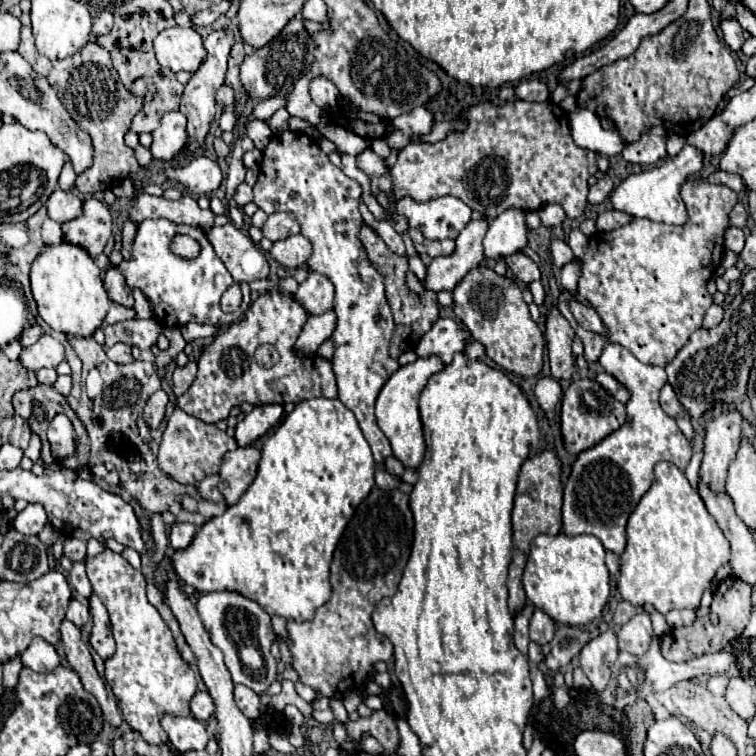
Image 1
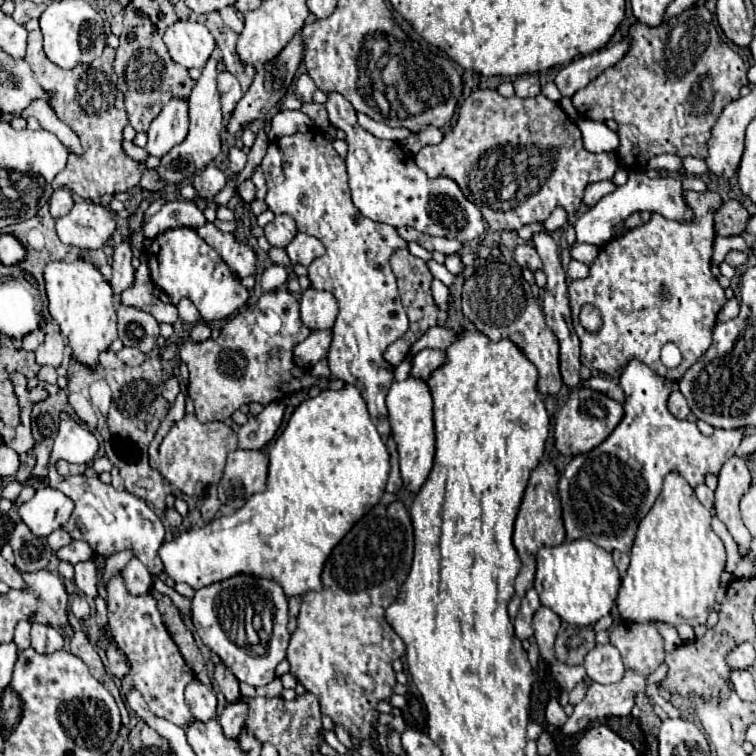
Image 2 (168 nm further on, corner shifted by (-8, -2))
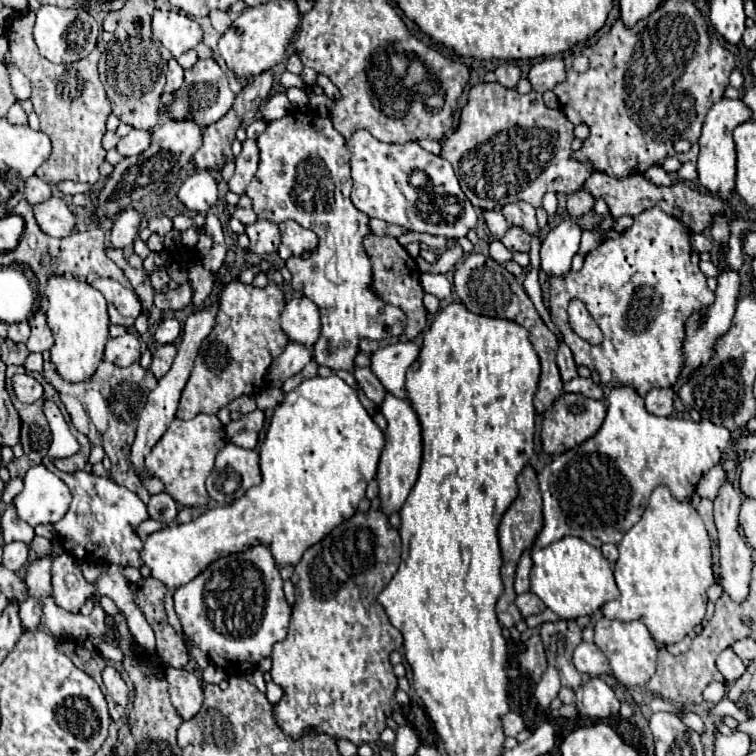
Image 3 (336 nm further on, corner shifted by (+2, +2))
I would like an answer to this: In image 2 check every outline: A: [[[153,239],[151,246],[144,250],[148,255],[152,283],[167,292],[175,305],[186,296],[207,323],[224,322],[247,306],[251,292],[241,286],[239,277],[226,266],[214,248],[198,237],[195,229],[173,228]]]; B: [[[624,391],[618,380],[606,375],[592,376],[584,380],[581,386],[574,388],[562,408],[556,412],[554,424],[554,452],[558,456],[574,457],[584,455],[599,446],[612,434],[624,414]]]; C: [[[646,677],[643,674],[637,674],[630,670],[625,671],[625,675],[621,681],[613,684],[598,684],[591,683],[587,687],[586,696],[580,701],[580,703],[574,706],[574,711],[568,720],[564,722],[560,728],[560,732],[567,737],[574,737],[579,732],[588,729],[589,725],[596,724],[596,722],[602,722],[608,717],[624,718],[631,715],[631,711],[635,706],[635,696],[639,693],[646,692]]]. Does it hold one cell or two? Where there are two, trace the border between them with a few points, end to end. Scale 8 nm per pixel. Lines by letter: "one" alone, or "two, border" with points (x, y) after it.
A: one
B: two, border (581, 385), (596, 389), (622, 403)
C: one

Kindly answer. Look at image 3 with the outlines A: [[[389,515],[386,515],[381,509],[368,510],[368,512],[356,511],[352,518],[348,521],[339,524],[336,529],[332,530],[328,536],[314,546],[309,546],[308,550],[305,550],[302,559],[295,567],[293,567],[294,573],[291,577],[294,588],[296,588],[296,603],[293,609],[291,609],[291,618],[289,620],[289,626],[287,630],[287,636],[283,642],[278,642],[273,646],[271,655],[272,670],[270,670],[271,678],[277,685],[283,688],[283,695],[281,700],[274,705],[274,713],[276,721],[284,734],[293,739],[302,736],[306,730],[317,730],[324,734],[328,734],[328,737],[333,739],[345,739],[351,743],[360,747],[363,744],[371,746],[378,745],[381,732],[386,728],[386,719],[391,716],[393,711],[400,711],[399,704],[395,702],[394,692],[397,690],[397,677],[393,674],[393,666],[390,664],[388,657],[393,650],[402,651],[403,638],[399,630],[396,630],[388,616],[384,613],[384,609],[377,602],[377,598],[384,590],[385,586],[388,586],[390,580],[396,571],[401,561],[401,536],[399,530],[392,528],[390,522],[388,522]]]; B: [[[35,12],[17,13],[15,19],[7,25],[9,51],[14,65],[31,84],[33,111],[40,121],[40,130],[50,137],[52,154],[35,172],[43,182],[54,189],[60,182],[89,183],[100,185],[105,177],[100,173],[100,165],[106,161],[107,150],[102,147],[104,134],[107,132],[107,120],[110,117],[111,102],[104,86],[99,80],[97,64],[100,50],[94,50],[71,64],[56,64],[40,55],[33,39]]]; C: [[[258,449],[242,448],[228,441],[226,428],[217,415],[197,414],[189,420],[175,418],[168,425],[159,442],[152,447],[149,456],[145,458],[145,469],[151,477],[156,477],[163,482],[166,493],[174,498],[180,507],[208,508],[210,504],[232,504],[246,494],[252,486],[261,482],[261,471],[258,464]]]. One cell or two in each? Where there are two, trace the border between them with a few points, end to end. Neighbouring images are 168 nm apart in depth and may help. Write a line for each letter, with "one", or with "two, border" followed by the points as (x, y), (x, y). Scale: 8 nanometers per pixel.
A: one
B: one
C: two, border (228, 441), (215, 455), (213, 468), (207, 475), (204, 483), (205, 490), (212, 502)

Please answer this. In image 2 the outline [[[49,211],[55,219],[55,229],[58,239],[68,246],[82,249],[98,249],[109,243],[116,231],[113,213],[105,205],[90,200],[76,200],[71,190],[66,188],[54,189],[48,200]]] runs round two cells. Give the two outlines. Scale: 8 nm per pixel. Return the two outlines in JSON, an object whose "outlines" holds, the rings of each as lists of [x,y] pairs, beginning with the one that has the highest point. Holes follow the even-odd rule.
{"outlines":[[[[66,188],[54,189],[53,194],[50,195],[50,200],[48,200],[50,215],[52,218],[58,219],[60,216],[68,214],[75,202],[76,198],[71,190]]],[[[76,200],[68,214],[55,219],[58,239],[68,246],[98,249],[109,243],[116,231],[113,213],[105,205]]]]}

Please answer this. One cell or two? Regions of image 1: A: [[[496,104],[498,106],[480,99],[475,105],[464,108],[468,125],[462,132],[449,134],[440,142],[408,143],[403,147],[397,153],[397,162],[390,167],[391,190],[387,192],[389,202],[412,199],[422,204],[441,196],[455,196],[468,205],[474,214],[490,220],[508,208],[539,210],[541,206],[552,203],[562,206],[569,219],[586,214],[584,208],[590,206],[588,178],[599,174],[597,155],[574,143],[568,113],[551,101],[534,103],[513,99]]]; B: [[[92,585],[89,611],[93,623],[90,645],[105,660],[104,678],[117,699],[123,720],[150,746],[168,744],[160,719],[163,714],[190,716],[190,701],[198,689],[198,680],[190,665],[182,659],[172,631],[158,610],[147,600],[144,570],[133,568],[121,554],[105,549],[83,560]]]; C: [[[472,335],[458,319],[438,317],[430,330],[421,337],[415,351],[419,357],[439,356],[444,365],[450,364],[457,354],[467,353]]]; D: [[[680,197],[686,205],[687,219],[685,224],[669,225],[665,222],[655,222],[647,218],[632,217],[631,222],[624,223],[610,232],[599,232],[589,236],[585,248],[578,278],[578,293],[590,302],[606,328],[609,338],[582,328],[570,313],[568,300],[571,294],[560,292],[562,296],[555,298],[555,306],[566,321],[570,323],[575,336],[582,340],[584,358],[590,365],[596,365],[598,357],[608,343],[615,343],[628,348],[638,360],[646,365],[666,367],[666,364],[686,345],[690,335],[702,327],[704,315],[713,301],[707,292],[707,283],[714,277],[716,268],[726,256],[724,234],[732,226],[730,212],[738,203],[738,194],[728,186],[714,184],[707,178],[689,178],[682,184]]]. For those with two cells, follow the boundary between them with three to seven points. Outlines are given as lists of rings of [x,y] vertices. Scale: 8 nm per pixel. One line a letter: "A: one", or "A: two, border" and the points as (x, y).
A: one
B: two, border (93, 590), (107, 611), (115, 644), (113, 654), (105, 660)
C: one
D: one

